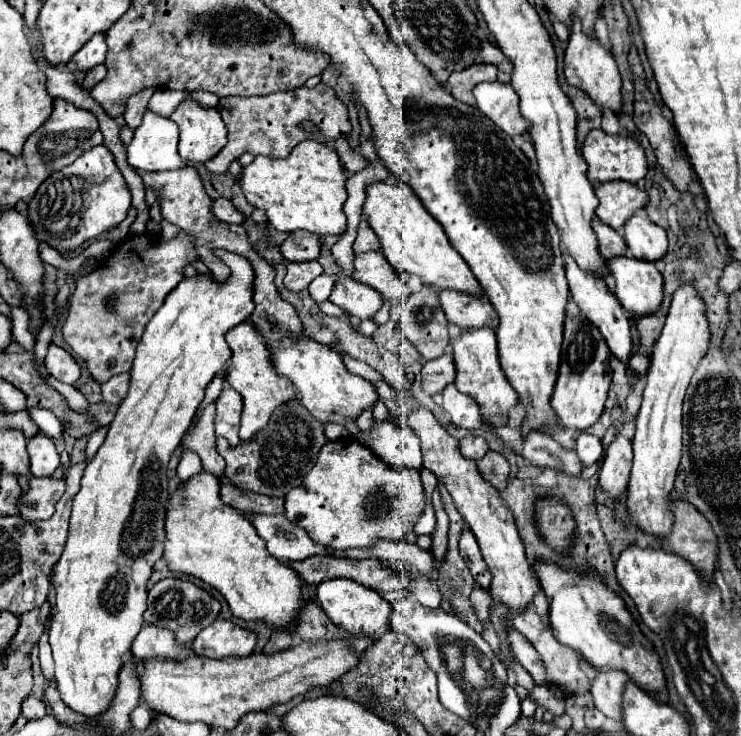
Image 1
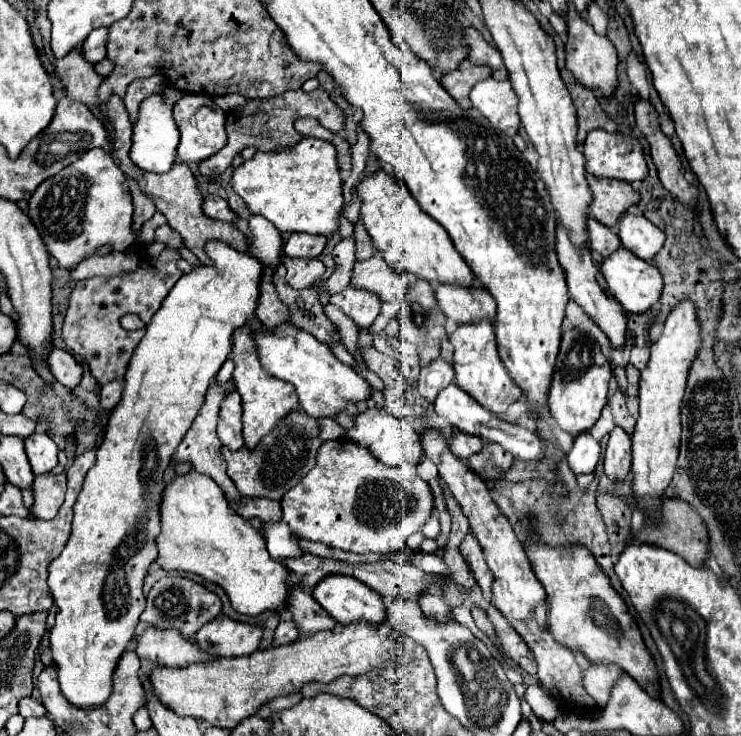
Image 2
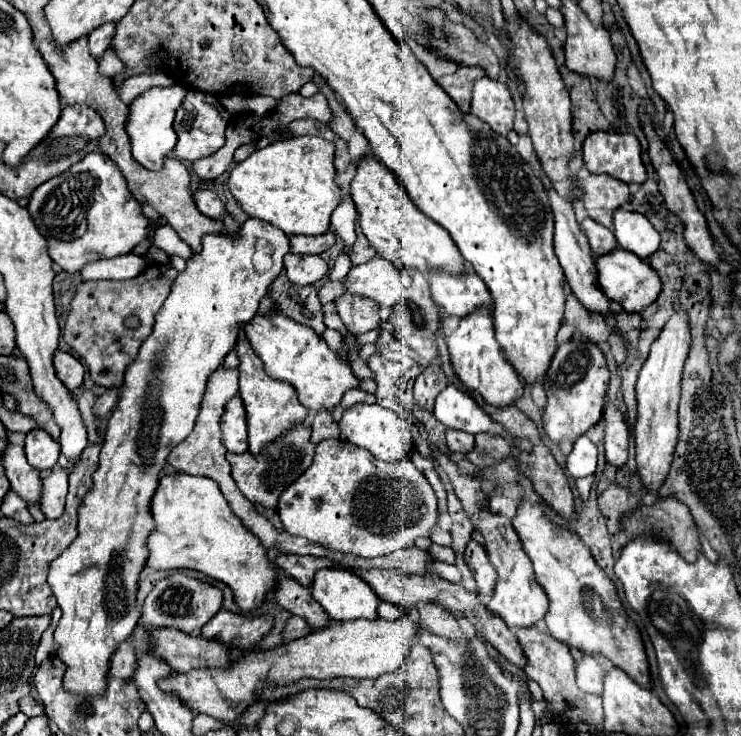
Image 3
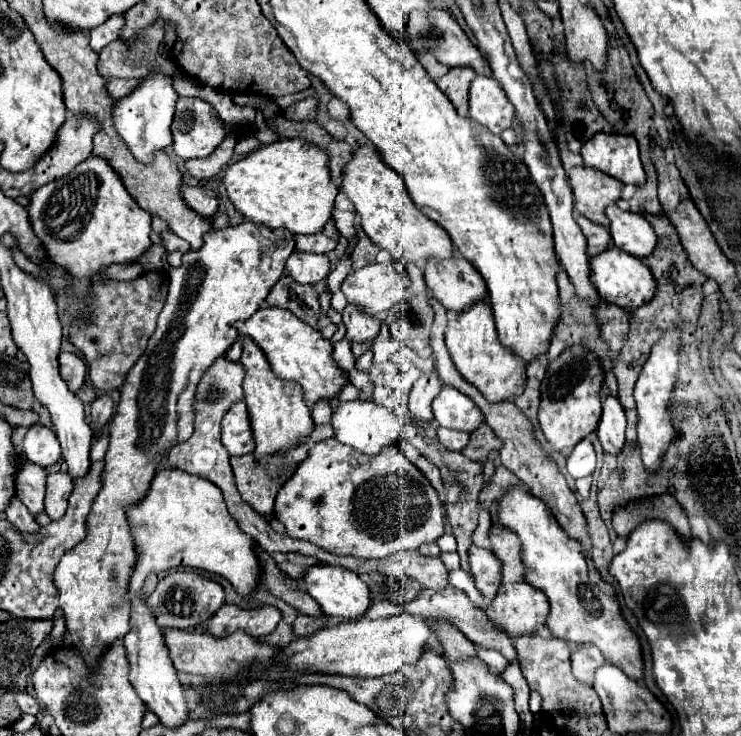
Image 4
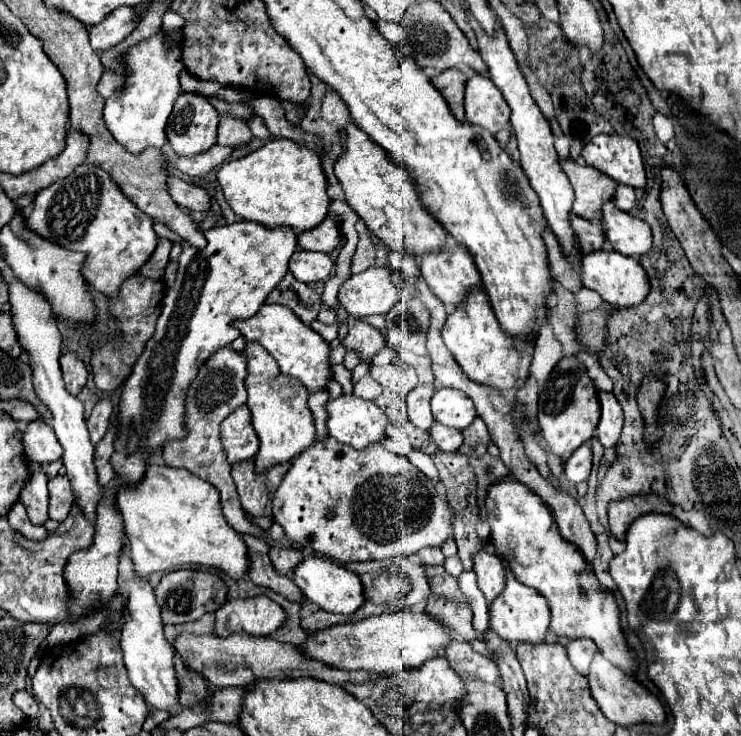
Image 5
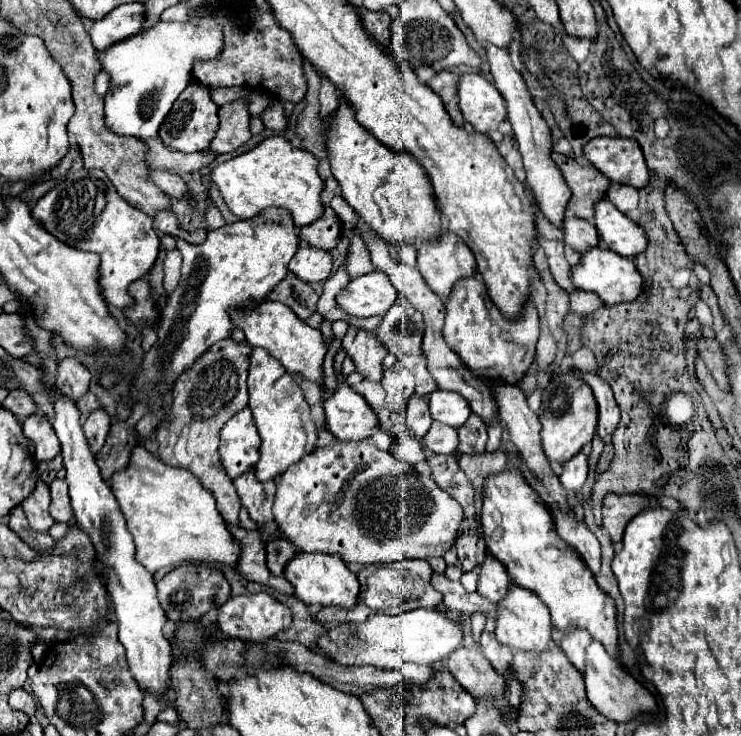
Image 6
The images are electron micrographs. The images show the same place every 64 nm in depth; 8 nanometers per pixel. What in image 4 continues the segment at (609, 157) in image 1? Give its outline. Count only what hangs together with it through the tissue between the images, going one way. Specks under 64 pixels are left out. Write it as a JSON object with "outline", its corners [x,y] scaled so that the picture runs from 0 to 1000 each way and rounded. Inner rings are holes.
{"outline":[[[804,182],[785,201],[788,223],[804,228],[839,250],[866,253],[872,236],[861,209],[861,193],[856,185],[842,182]]]}

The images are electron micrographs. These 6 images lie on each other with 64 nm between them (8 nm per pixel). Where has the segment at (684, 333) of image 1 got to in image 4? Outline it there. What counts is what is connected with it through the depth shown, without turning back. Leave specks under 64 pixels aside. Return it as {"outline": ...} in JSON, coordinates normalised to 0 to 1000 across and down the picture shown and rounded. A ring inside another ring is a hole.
{"outline":[[[901,448],[891,465],[883,467],[874,492],[866,500],[866,508],[856,527],[856,541],[861,549],[861,606],[866,611],[866,625],[874,641],[888,641],[893,630],[893,620],[910,595],[910,582],[904,573],[901,552],[904,533],[910,527],[912,505],[915,505],[915,470],[918,470],[918,448]]]}

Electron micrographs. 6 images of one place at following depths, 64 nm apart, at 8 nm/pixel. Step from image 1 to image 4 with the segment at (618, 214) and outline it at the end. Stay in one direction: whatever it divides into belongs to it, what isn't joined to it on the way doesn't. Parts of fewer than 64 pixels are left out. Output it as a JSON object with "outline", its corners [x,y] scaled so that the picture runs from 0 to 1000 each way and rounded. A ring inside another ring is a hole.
{"outline":[[[775,226],[767,231],[772,261],[777,266],[777,285],[804,304],[821,304],[815,283],[837,272],[839,247],[794,226]]]}

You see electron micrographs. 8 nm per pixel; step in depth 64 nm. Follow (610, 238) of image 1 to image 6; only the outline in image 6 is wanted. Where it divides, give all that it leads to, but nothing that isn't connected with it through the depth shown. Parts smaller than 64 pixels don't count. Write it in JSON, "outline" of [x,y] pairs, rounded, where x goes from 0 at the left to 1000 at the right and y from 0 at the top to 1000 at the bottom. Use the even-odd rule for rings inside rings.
{"outline":[[[777,293],[761,296],[758,315],[761,315],[761,332],[775,337],[783,345],[799,334],[807,334],[807,329],[810,329],[810,323],[804,321],[804,310],[799,310],[799,304],[794,299],[785,299]]]}

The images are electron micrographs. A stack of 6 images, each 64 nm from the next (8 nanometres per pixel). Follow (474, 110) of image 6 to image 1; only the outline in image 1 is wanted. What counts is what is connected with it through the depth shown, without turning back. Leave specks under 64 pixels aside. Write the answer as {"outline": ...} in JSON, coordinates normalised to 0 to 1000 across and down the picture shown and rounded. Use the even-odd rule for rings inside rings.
{"outline":[[[672,109],[650,111],[640,120],[640,133],[642,147],[688,185],[713,177],[713,168],[707,168],[707,160],[699,152],[699,130],[688,114],[675,114]]]}

